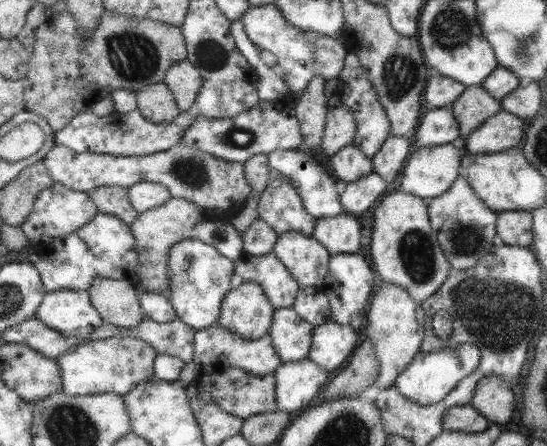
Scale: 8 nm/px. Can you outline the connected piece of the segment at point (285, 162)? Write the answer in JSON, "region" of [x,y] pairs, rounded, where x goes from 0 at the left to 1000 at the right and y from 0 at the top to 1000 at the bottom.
{"region":[[[554,332],[503,336],[486,345],[486,350],[492,379],[506,388],[510,397],[525,401],[537,417],[539,428],[550,442],[556,469],[563,482],[578,491],[590,491],[631,478],[631,469],[622,455],[622,439],[616,435],[616,419],[612,417],[616,401],[590,383],[580,365],[572,365],[576,361],[574,352],[563,336]]]}

